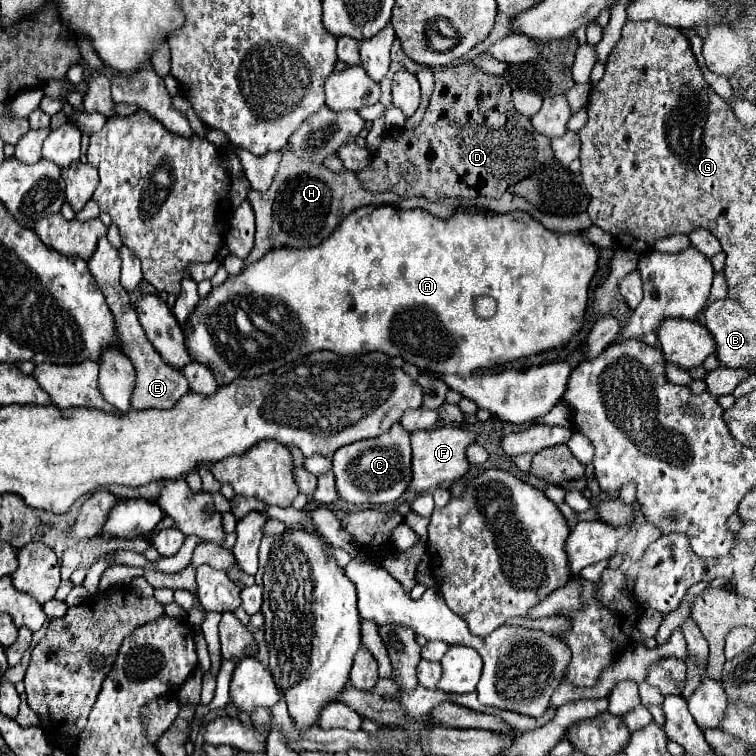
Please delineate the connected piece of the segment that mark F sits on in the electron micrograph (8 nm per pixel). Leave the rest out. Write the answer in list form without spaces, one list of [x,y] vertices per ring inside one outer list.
[[[441,427],[441,429],[429,429],[429,431],[415,431],[411,433],[411,449],[413,449],[413,459],[411,459],[411,483],[409,491],[415,495],[427,493],[433,487],[441,483],[453,483],[461,479],[469,463],[465,459],[465,447],[475,441],[475,433],[461,429],[461,427]]]

